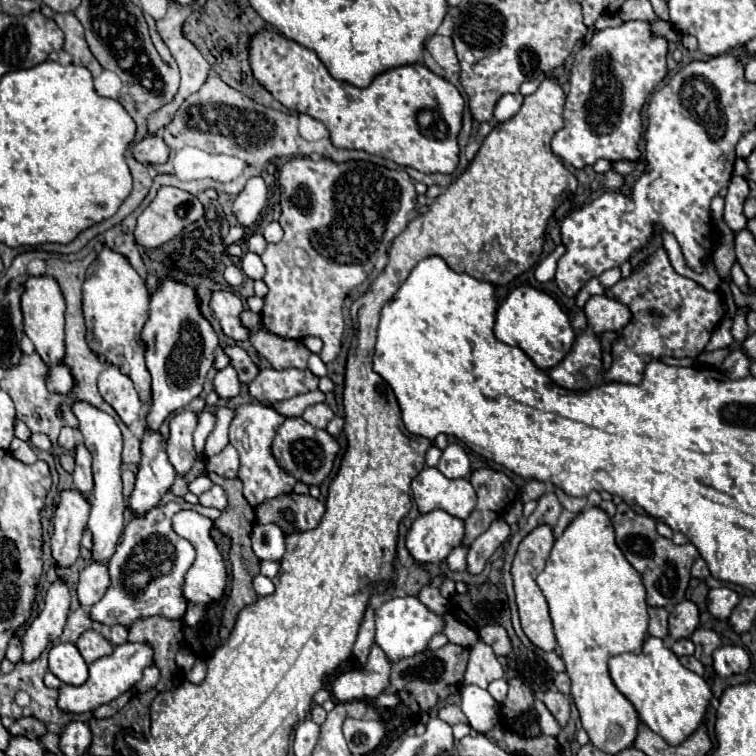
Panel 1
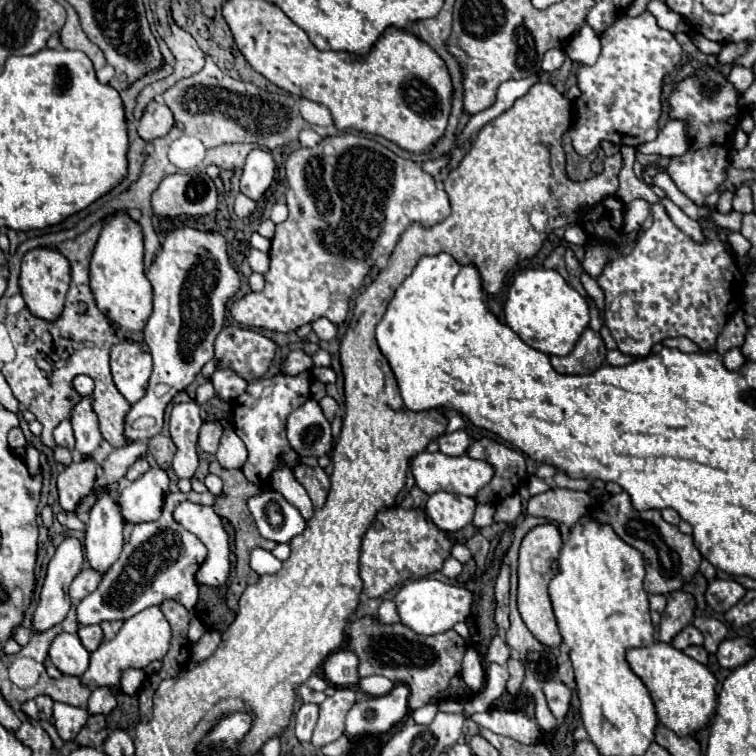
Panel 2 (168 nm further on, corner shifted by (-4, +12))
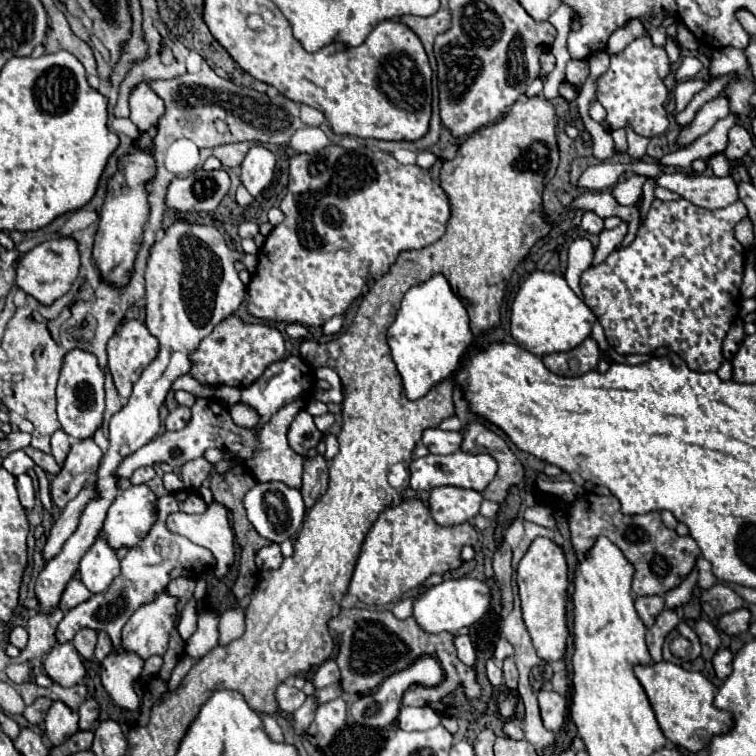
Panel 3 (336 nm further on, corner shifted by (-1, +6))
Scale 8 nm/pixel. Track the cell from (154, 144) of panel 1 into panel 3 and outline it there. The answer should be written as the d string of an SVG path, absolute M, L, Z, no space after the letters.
M139 84L131 92L129 104L131 104L129 118L139 128L139 132L151 132L165 114L165 104L157 94L153 94L149 84Z

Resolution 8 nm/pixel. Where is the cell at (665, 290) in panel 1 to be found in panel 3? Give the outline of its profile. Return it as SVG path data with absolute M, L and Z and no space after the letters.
M681 198L677 202L655 200L647 214L647 222L639 226L631 246L611 252L599 266L581 274L581 290L585 304L599 318L609 346L619 354L649 354L659 346L667 346L685 358L687 366L697 372L715 372L721 362L721 342L739 314L741 280L745 268L745 250L733 236L733 226L747 216L743 202L733 202L721 210L705 210Z

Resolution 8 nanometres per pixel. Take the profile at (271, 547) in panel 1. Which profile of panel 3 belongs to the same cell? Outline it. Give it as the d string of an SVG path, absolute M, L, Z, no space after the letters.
M257 482L247 492L243 504L245 504L245 510L247 510L247 518L255 526L255 530L263 538L267 538L267 540L271 540L275 544L281 544L281 542L285 542L289 538L295 538L299 528L301 528L301 524L303 524L305 504L303 504L301 492L293 490L293 488L287 488L281 482L267 482L267 484Z

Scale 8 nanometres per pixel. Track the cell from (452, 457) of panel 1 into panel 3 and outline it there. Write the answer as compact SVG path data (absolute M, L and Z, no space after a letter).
M429 428L423 432L423 444L431 454L453 454L461 448L461 432L443 432L439 428Z

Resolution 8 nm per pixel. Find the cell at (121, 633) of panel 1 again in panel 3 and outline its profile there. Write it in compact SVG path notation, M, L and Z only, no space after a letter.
M99 632L99 642L97 642L97 648L95 648L95 658L101 662L109 654L111 654L111 638L109 638L109 634Z

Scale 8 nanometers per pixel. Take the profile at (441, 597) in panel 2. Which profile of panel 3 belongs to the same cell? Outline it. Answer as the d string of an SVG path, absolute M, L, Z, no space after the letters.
M471 578L445 580L413 596L413 618L429 634L441 634L441 632L455 634L459 628L471 626L483 618L483 614L489 608L489 598L491 596L487 584L479 580L471 580Z

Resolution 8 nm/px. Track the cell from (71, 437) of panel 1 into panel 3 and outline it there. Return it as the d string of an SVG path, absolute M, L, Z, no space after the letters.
M57 430L53 436L51 436L51 454L57 458L59 464L65 462L67 454L71 450L71 440L69 436L63 432L63 430Z

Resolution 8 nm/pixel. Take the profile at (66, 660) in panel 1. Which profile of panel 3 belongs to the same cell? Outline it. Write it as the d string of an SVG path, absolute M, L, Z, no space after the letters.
M71 642L57 644L45 658L45 672L61 686L75 686L85 676L85 666Z

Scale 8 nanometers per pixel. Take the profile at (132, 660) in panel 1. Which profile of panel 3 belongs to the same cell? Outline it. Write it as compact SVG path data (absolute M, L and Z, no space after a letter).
M161 592L153 602L141 606L123 626L121 650L135 652L143 660L163 656L175 614L177 610L173 598L169 598L167 592Z

